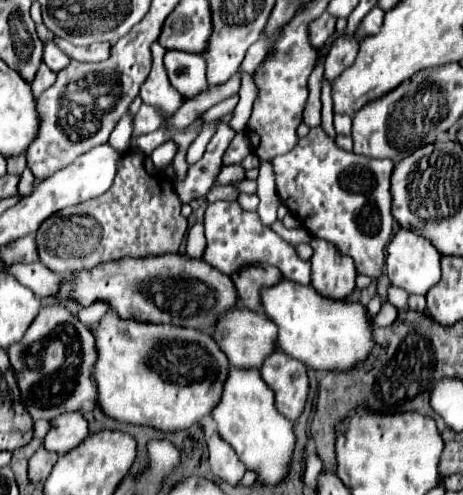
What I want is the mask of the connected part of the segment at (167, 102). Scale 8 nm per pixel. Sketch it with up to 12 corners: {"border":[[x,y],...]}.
{"border":[[151,44],[153,68],[139,96],[169,118],[185,102],[171,86],[165,48]]}

